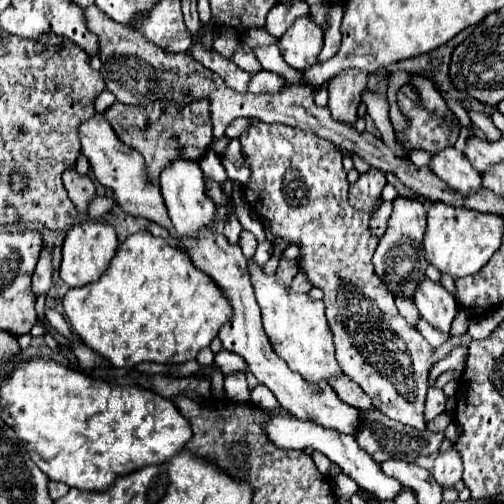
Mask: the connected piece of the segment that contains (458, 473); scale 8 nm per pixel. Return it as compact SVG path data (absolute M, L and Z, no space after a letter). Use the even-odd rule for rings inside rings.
M454 448L448 452L440 452L434 460L434 472L432 476L442 488L454 488L462 482L462 460Z

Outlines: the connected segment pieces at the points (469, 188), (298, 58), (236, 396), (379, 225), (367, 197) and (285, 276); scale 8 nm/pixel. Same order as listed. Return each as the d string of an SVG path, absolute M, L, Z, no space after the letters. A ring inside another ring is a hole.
M454 148L434 154L430 168L442 182L446 182L452 190L462 192L464 196L482 188L482 176L470 166L468 158L464 158L464 154Z
M298 18L286 34L280 38L280 54L296 70L310 68L318 62L318 54L324 44L322 28L312 18Z
M244 374L225 376L224 390L226 397L234 402L246 403L250 398L250 390L246 386L246 376Z
M388 200L388 202L384 202L384 204L378 208L378 212L374 212L372 215L370 228L372 228L372 232L374 232L380 239L386 231L390 214L392 214L392 202Z
M372 168L358 178L356 184L350 186L350 202L356 210L370 210L376 196L386 186L386 172Z
M281 260L276 270L276 278L279 278L287 287L291 285L292 280L298 273L298 264L296 260Z

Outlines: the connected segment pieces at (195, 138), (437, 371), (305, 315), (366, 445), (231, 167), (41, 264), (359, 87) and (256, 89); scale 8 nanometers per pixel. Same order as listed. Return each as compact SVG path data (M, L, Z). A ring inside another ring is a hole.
M200 98L186 106L176 106L172 100L156 100L144 106L128 106L122 102L114 102L104 112L106 120L114 128L116 136L136 152L140 152L148 164L146 174L152 184L158 184L160 170L174 162L176 158L198 162L206 152L206 146L212 142L212 118L208 98Z
M456 346L456 350L452 350L452 354L448 354L448 358L440 360L429 374L429 386L433 387L434 382L442 372L446 370L462 370L466 366L466 356L468 356L468 348L466 346Z
M248 260L248 270L258 306L262 310L264 330L278 356L286 360L290 370L298 372L304 380L308 380L308 384L318 384L320 380L330 382L340 378L342 370L336 362L332 330L324 316L324 304L320 300L310 300L306 294L290 292L274 276L266 276L260 266L254 266L252 260Z
M372 408L368 412L362 414L362 426L360 432L356 434L356 440L360 444L362 450L366 450L376 462L384 462L384 460L392 460L392 458L400 458L404 462L414 462L418 456L428 456L428 454L436 454L442 446L442 442L446 440L444 432L430 432L430 430L416 430L412 426L404 426L400 422L392 422L388 420L380 410Z
M237 137L230 141L226 154L222 156L222 164L224 164L230 180L238 180L240 184L248 184L248 178L252 176L252 172L248 170L248 164L242 158L239 139Z
M42 250L32 276L32 294L38 298L40 294L46 294L50 288L52 288L52 262L48 250Z
M356 68L342 70L336 78L330 80L328 108L336 122L348 122L350 126L356 124L358 120L356 108L360 104L360 94L366 88L366 80L368 72Z
M260 70L252 76L248 92L252 94L276 94L276 90L282 90L286 86L284 76L270 72L270 70Z

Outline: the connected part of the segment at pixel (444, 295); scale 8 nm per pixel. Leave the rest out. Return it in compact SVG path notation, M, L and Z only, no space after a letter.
M428 278L424 282L420 282L416 288L416 294L414 294L414 304L420 310L420 316L430 326L444 332L446 336L452 336L450 326L458 312L458 302L454 300L454 296L450 292L446 292L442 288L442 284L430 282Z

